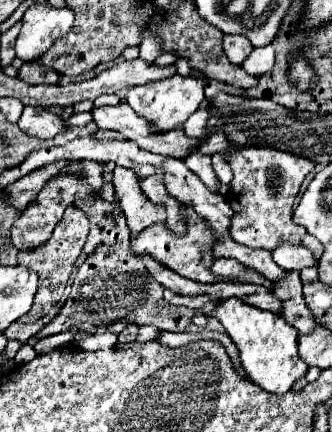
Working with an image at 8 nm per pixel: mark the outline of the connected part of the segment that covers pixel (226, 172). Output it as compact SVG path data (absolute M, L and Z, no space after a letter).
M214 153L214 155L212 155L212 163L214 163L214 171L216 171L216 177L220 179L220 183L230 183L230 181L232 181L232 169L230 169L230 165L220 157L220 153Z

